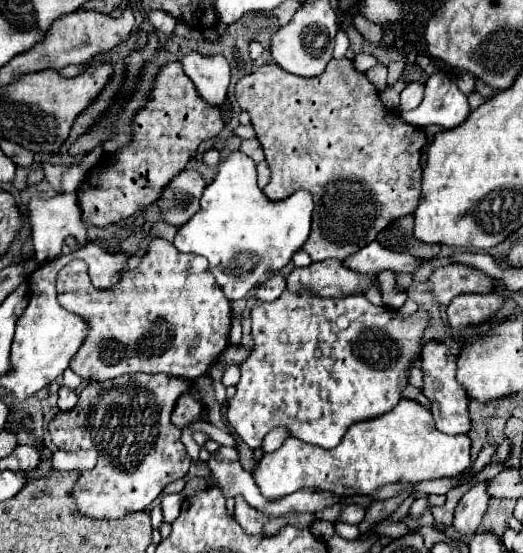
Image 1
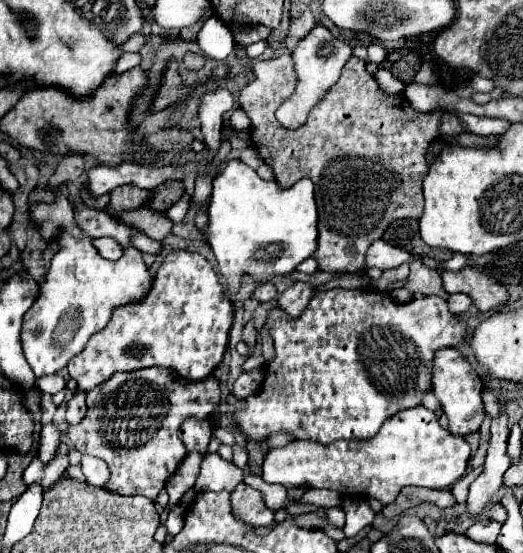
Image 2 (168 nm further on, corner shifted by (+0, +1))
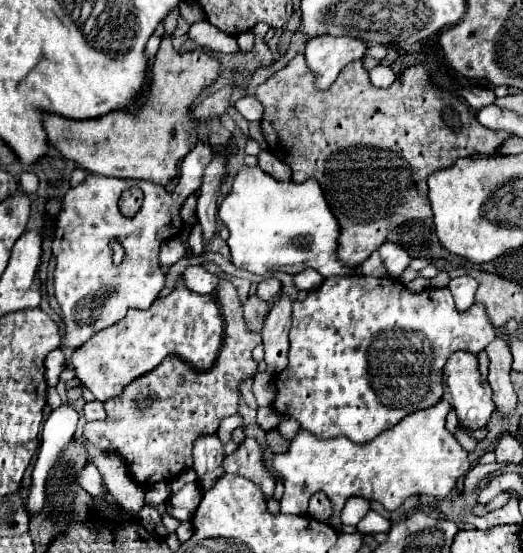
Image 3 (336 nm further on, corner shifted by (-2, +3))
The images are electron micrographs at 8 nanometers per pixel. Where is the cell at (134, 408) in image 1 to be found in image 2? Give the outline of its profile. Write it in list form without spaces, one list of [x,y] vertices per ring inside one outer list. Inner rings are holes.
[[[163,366],[121,372],[101,388],[87,392],[87,418],[77,426],[69,426],[67,436],[81,454],[107,462],[111,470],[109,492],[121,496],[141,494],[155,500],[187,456],[187,448],[177,434],[181,424],[187,416],[215,414],[219,402],[221,384],[215,376],[193,382]]]

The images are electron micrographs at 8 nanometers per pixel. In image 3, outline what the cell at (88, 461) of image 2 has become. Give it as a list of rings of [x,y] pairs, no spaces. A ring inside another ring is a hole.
[[[101,454],[93,458],[93,464],[101,472],[103,484],[107,486],[107,492],[115,498],[115,502],[129,514],[139,514],[145,506],[145,490],[139,488],[139,484],[131,482],[123,458],[117,454]]]

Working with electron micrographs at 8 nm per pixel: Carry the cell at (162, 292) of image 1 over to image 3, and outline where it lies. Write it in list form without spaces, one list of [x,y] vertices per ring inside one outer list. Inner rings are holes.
[[[183,276],[177,278],[175,288],[171,290],[169,296],[157,298],[151,308],[147,310],[129,310],[123,320],[117,324],[97,332],[91,340],[87,340],[81,348],[77,348],[71,354],[71,366],[75,368],[77,378],[93,392],[93,396],[101,402],[107,398],[119,396],[119,392],[135,380],[139,374],[151,372],[161,364],[163,358],[167,356],[177,356],[185,362],[189,362],[197,370],[209,370],[215,364],[215,358],[223,346],[223,334],[225,334],[225,322],[221,316],[221,308],[217,304],[217,298],[213,294],[197,294],[185,286]]]

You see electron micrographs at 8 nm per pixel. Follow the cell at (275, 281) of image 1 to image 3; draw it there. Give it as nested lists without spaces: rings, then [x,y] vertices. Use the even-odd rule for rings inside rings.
[[[269,278],[257,284],[257,296],[261,300],[273,300],[279,294],[279,290],[281,290],[281,282],[275,278]]]

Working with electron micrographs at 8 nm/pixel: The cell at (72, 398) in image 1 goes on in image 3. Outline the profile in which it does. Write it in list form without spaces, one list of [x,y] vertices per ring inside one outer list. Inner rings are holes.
[[[99,400],[85,402],[85,406],[83,406],[83,416],[85,416],[87,420],[103,420],[103,418],[105,418],[103,404],[101,404]]]

